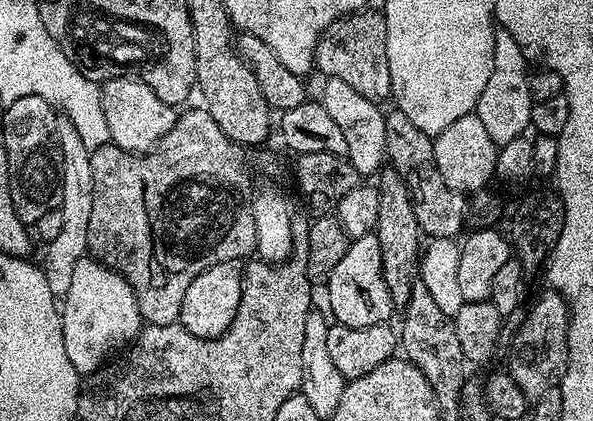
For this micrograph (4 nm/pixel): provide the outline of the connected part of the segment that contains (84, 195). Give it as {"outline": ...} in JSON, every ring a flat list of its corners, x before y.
{"outline":[[59,114,56,121,57,143,61,151,62,206,64,221,56,241,45,244,40,266,48,281,48,289,56,297,65,297,72,285,72,272,76,270,76,261,88,255,88,217,92,217,92,165,91,150,84,145,76,125,70,118]]}

